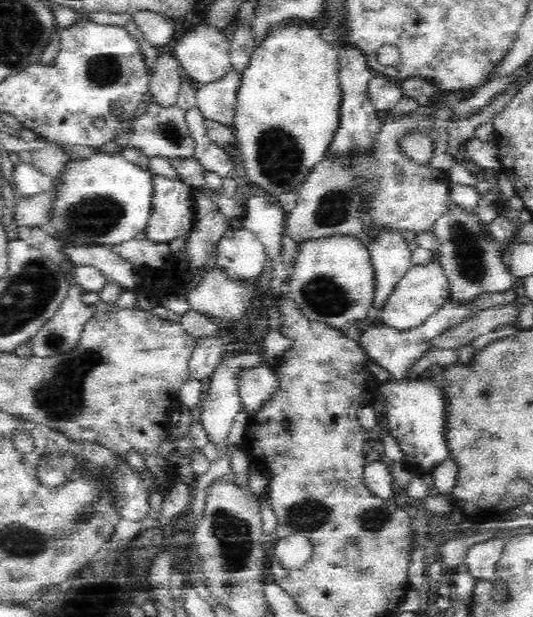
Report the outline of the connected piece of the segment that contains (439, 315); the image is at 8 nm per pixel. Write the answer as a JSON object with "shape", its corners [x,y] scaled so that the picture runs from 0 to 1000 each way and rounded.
{"shape":[[[839,488],[831,496],[812,506],[805,515],[797,515],[788,528],[771,533],[745,533],[734,528],[705,528],[679,538],[674,548],[677,564],[694,577],[696,587],[709,590],[730,603],[730,618],[754,618],[767,596],[775,593],[807,566],[807,559],[820,545],[859,528],[865,520],[884,512],[884,501],[869,498],[850,488]]]}

